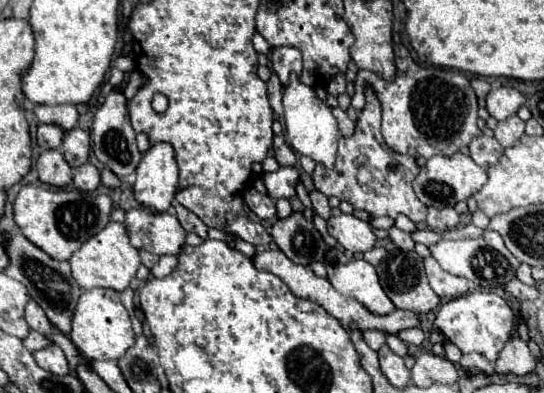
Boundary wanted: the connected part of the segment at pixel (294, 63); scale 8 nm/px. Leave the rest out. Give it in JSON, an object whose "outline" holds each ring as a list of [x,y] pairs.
{"outline":[[[279,46],[271,50],[271,68],[281,78],[281,84],[287,86],[289,74],[301,74],[301,54],[293,46]]]}

